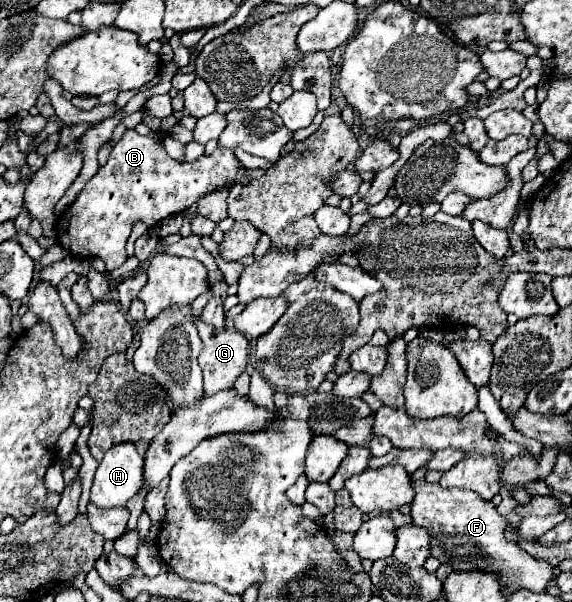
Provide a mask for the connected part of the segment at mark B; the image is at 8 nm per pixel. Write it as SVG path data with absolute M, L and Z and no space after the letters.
M127 129L121 140L113 146L105 166L99 168L93 180L87 182L73 202L73 212L61 214L57 236L65 250L83 258L99 256L105 260L111 272L127 260L125 242L135 220L143 220L149 228L153 228L163 218L187 210L199 198L217 192L235 180L245 182L251 180L251 176L231 150L217 148L209 156L201 156L195 162L183 164L169 158L163 144L159 144L155 138Z

